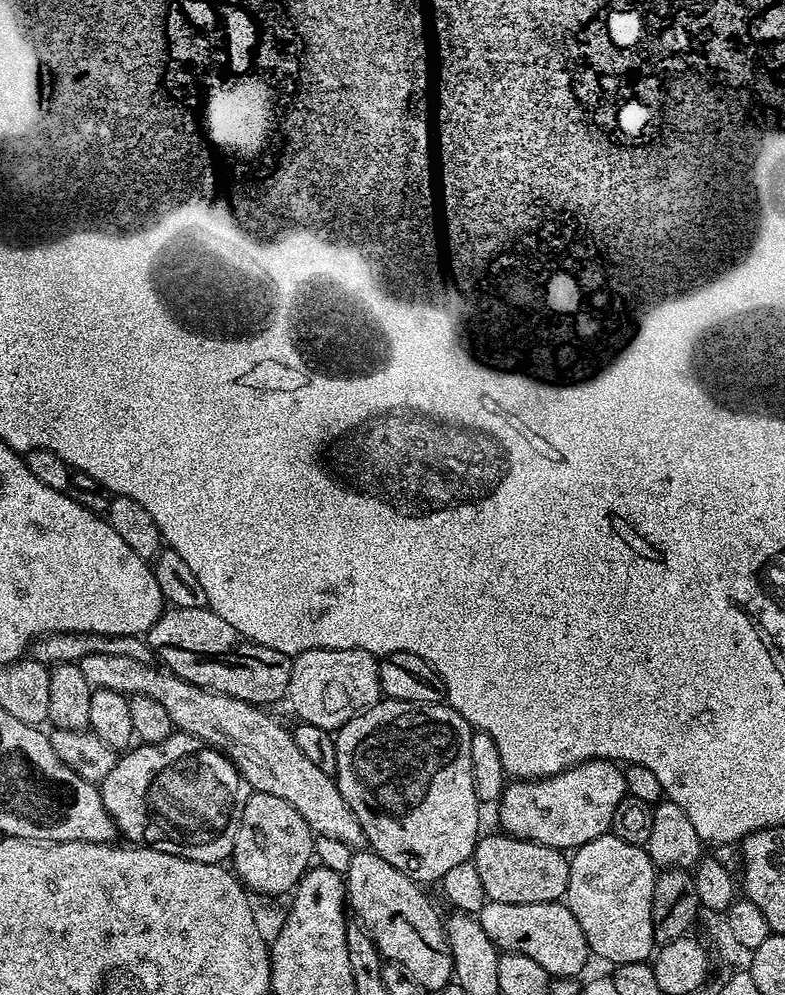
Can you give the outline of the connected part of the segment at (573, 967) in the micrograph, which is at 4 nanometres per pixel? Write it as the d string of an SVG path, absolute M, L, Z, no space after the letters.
M488 900L476 917L486 936L499 951L521 953L534 959L548 972L549 977L579 977L587 960L590 960L582 928L565 903L500 903Z

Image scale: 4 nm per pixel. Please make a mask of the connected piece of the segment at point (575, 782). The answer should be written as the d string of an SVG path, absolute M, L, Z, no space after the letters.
M590 759L584 764L566 768L557 776L546 776L543 780L516 780L504 788L498 801L500 824L509 836L520 840L532 840L561 850L575 850L586 842L605 835L612 827L614 810L626 794L623 771L611 760Z

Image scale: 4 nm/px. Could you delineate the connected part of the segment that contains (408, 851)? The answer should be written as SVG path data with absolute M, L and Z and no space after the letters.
M387 698L377 700L366 711L359 712L354 718L347 720L335 733L336 770L334 779L346 806L350 808L354 818L358 818L358 822L362 826L367 847L386 862L390 862L390 866L394 866L421 886L429 886L428 884L432 883L435 885L454 866L471 861L472 854L476 851L476 842L482 835L482 829L480 829L482 803L475 794L471 770L470 746L473 733L474 730L465 722L462 714L448 707L447 703L408 704L405 700L389 700Z

